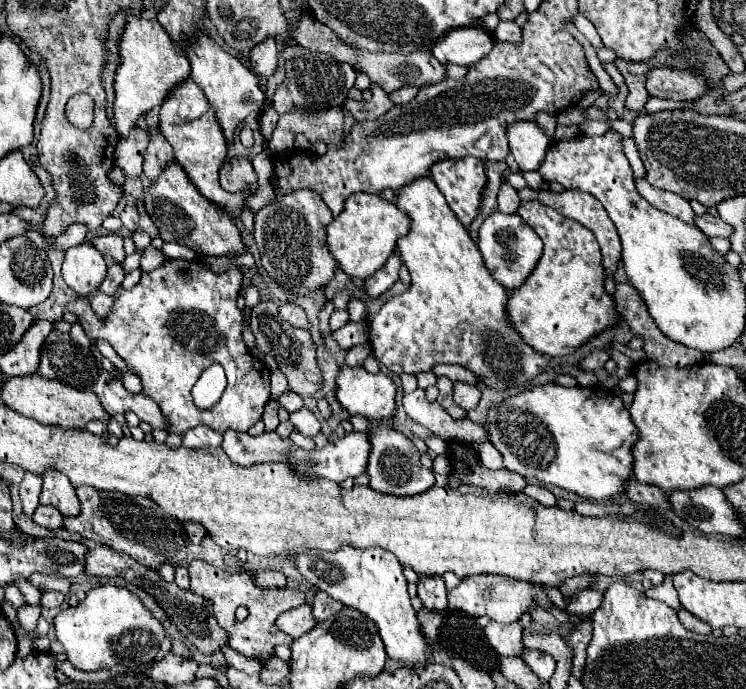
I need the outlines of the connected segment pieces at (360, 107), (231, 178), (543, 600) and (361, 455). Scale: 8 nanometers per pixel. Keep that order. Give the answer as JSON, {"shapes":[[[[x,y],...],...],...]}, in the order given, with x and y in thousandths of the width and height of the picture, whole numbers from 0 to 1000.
{"shapes":[[[[499,122],[499,145],[496,148],[477,148],[477,145],[464,145],[464,160],[472,163],[472,168],[485,177],[485,174],[504,174],[515,168],[520,160],[528,157],[528,148],[523,139],[504,122]]],[[[316,229],[308,235],[300,235],[295,244],[295,270],[303,279],[324,279],[327,273],[332,273],[338,282],[343,282],[346,267],[343,267],[343,253],[338,238],[330,229]]],[[[638,833],[622,839],[606,859],[601,859],[601,874],[603,882],[611,882],[627,894],[654,894],[665,903],[692,903],[702,888],[708,888],[713,877],[721,877],[729,885],[737,885],[743,880],[727,848],[697,845],[668,833]]],[[[472,627],[472,630],[464,630],[461,636],[453,636],[450,642],[442,642],[432,653],[421,650],[421,653],[410,656],[410,653],[394,650],[386,671],[391,673],[391,679],[402,682],[402,688],[429,691],[429,694],[440,694],[448,700],[461,700],[466,691],[483,691],[485,685],[491,685],[496,650],[499,650],[496,647],[496,627]]]]}

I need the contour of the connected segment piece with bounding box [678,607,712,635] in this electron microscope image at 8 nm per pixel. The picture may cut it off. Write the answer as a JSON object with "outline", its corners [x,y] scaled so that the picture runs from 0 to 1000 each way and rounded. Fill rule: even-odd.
{"outline":[[[914,881],[909,887],[909,896],[916,909],[928,917],[944,922],[954,919],[954,911],[950,906],[937,900]]]}

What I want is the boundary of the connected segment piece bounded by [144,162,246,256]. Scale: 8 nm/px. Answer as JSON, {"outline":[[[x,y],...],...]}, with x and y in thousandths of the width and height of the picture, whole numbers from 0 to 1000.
{"outline":[[[236,235],[220,244],[214,258],[201,270],[193,293],[220,351],[236,351],[279,372],[322,372],[330,366],[322,331],[314,325],[311,313],[279,287],[273,290],[273,284],[268,284],[255,258],[247,253],[247,244]]]}

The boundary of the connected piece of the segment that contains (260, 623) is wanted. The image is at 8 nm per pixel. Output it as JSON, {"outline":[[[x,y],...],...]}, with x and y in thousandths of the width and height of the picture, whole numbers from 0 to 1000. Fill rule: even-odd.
{"outline":[[[255,816],[252,819],[252,830],[255,830],[255,842],[257,842],[257,859],[268,862],[279,871],[284,871],[284,885],[287,885],[287,897],[290,903],[303,914],[306,920],[306,935],[327,949],[330,955],[346,955],[351,961],[357,961],[365,949],[367,949],[367,938],[373,935],[391,935],[391,926],[381,917],[375,917],[370,911],[370,894],[375,894],[375,888],[386,888],[402,877],[410,874],[410,862],[394,853],[370,853],[370,856],[349,856],[346,851],[340,851],[338,839],[330,830],[303,830],[295,827],[284,819],[276,816]],[[319,880],[330,880],[335,885],[335,894],[327,903],[319,903],[314,897],[314,888]]]}

